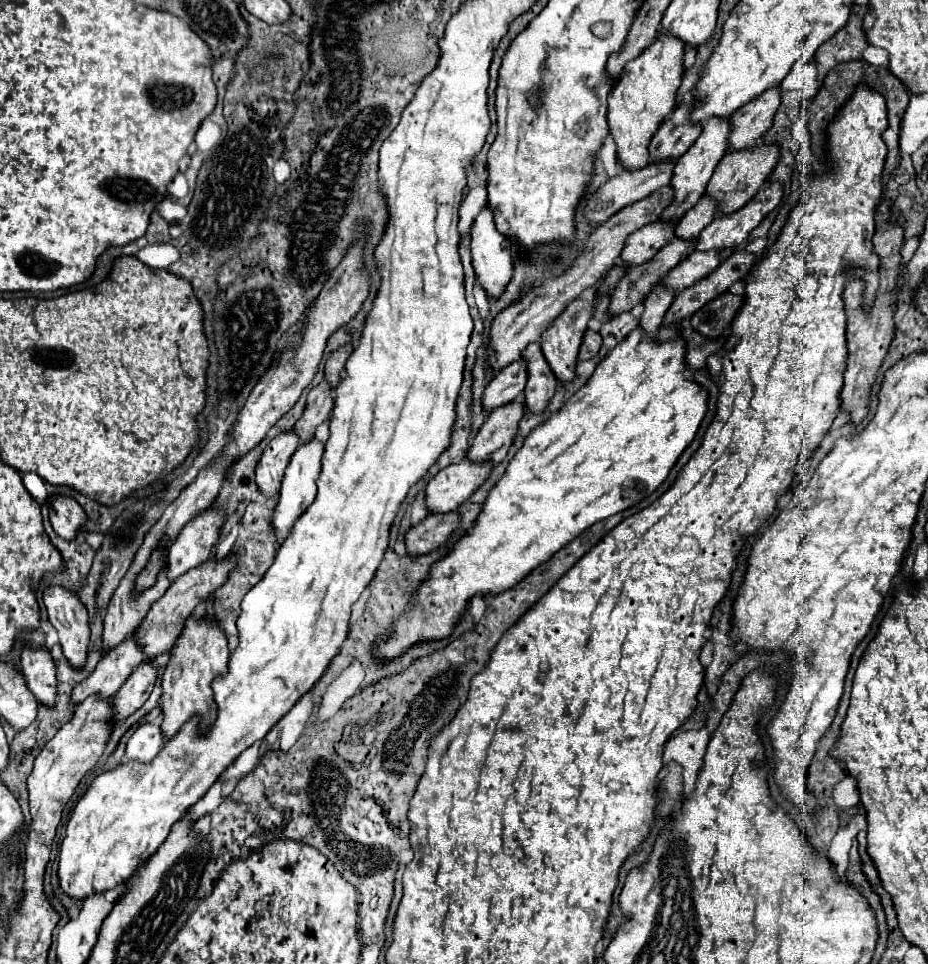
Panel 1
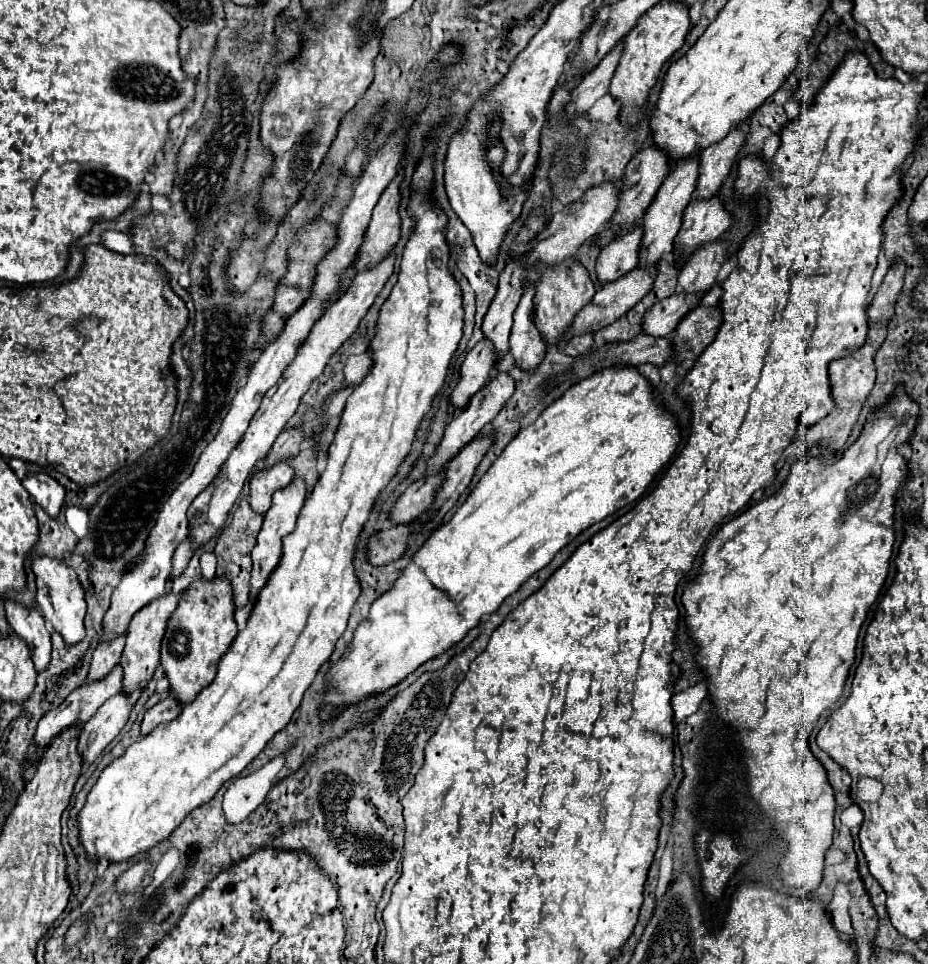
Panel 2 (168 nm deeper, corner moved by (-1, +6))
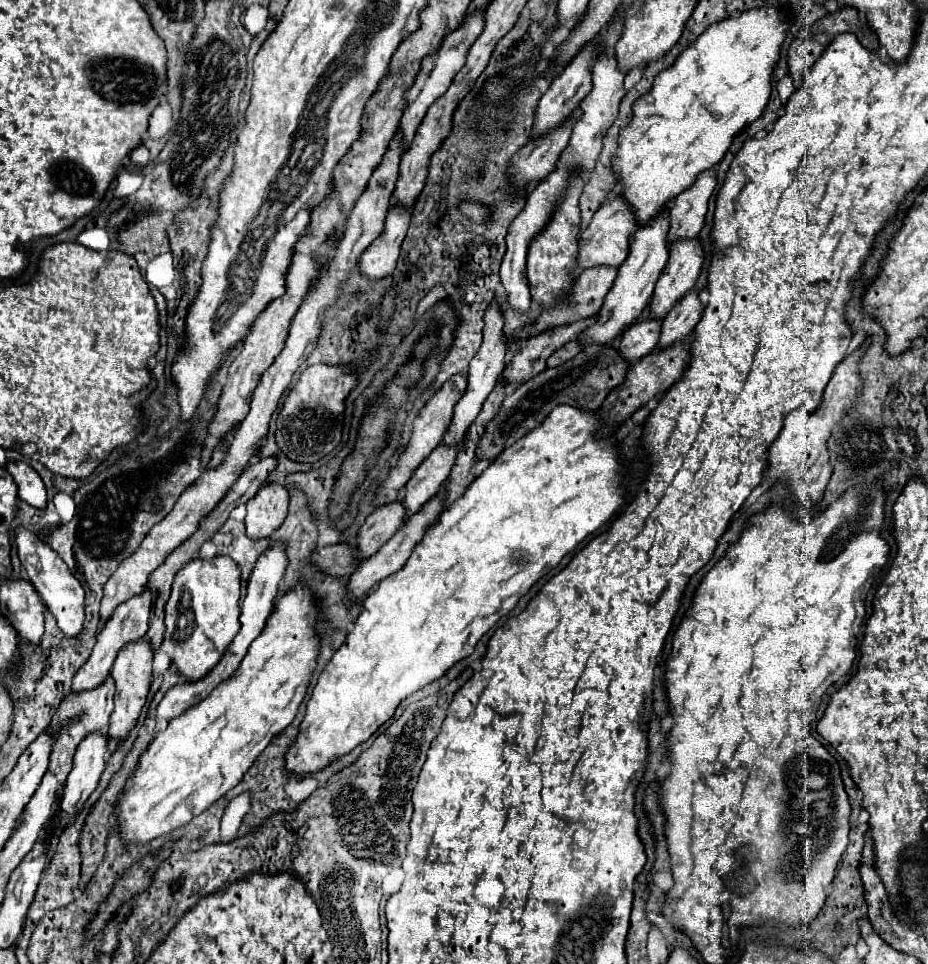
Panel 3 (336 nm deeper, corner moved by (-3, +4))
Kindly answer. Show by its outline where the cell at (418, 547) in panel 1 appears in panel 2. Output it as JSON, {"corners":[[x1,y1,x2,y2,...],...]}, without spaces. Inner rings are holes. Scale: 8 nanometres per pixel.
{"corners":[[392,525,370,537,370,543,366,547,368,563,380,567,396,561,406,549,406,537,410,537,408,525]]}

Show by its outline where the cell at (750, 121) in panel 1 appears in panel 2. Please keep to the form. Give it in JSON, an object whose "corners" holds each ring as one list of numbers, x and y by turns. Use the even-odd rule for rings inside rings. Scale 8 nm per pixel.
{"corners":[[738,127,734,131,730,131,730,135,716,143,710,145,708,149,702,151,700,155,700,163,698,163,698,185,692,193,692,199,710,199,712,195,716,195,716,191,720,189,724,177,730,173,732,163,736,159,736,153,740,151,740,147,746,141,746,127]]}

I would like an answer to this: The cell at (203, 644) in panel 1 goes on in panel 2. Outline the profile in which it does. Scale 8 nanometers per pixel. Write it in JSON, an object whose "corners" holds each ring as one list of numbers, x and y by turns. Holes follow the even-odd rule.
{"corners":[[228,577,214,579,194,579,180,597,180,603,162,639,162,667,170,681,170,687,180,703,190,703,216,675,216,663,220,655,228,651,232,639,236,639,238,629,234,621,232,585]]}

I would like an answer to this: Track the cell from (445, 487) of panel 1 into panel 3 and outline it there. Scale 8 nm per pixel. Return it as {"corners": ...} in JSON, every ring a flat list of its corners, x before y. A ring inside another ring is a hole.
{"corners":[[392,501,380,505,362,525,358,533,360,557,374,555,402,525,406,519,406,509,402,501]]}

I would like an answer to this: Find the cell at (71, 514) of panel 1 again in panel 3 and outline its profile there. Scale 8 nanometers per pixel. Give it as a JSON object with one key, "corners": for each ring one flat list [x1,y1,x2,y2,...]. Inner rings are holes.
{"corners":[[8,461,6,469,10,471,10,475,18,485,18,497,32,507,44,509,48,501,48,493,42,477,24,461]]}

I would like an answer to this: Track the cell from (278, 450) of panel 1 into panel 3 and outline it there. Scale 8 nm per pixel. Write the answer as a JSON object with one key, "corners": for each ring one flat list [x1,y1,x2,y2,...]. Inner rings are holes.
{"corners":[[266,481,260,491,246,503,246,533,254,539,270,537,286,519,288,489,280,483]]}

